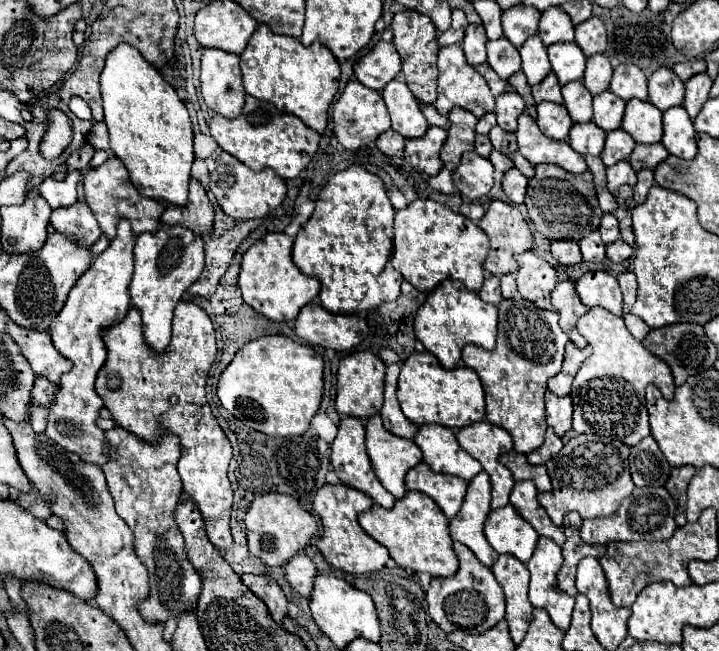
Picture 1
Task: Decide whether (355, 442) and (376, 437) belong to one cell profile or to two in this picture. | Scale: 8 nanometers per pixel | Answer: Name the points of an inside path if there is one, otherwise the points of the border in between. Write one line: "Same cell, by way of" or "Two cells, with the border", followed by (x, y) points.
Two cells, with the border (365, 420), (366, 447), (371, 464), (381, 484), (393, 494), (396, 500)

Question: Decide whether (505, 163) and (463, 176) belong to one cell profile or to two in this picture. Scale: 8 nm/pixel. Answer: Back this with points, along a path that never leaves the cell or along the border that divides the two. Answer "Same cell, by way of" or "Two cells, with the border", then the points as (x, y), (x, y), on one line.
Two cells, with the border (489, 158), (491, 164), (493, 164), (494, 166), (495, 174)

